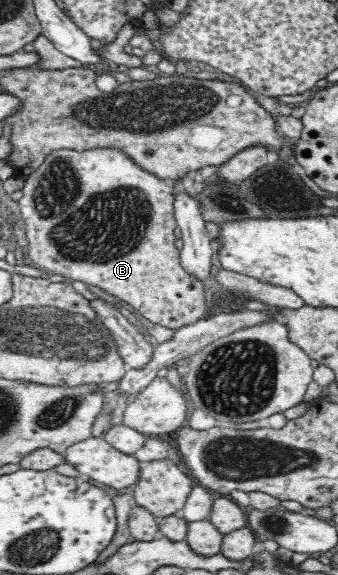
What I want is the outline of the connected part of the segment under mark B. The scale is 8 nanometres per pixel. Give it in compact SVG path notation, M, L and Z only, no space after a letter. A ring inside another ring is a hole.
M95 147L95 149L87 149L87 151L57 149L51 151L43 159L43 163L31 175L28 175L21 191L23 196L18 203L19 208L21 208L21 221L25 223L29 258L45 275L59 274L69 278L69 280L81 281L87 286L100 288L125 306L141 313L151 323L159 323L159 325L169 327L169 329L176 330L180 327L194 324L200 319L205 319L208 303L205 302L204 283L199 279L190 277L185 272L185 269L181 266L180 252L175 247L175 240L177 239L175 237L175 229L178 226L174 217L173 181L171 179L161 179L145 171L118 147Z

